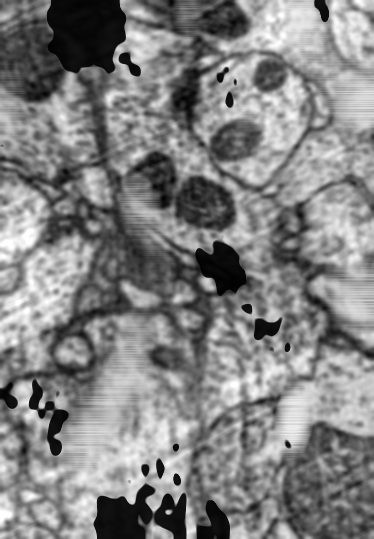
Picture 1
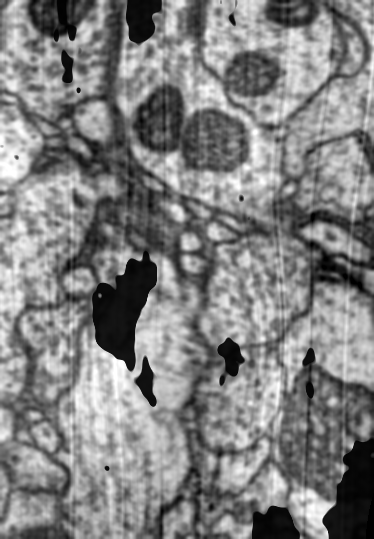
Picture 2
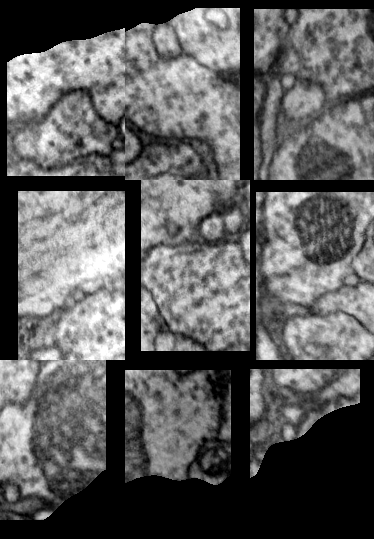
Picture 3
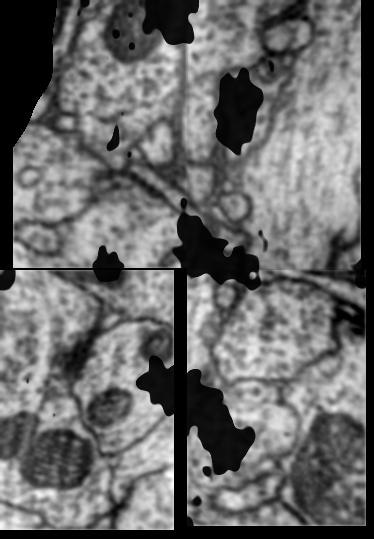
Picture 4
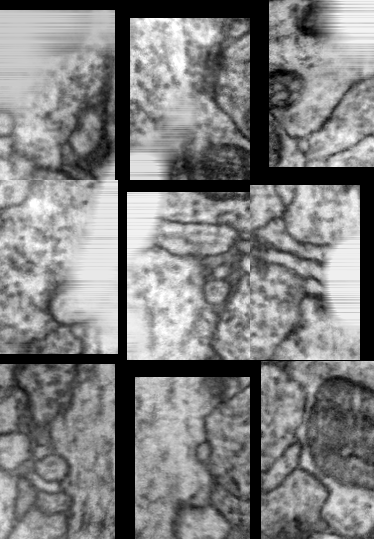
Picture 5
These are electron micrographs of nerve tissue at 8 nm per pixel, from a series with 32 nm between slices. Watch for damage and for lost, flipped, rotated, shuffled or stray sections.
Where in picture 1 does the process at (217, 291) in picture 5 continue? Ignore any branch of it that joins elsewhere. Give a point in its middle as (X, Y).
(192, 319)

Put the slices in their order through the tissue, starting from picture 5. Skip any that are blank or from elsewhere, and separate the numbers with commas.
5, 4, 3, 2, 1

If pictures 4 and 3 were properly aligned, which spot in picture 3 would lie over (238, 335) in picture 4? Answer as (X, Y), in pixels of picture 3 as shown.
(183, 265)

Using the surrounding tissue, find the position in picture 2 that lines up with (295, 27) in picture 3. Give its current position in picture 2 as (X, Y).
(17, 99)

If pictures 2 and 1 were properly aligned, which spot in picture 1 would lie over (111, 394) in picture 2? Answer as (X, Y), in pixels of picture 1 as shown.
(122, 473)

